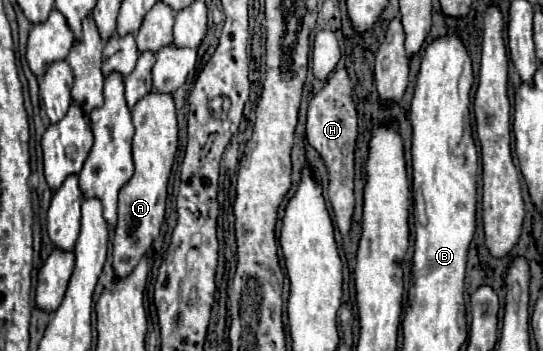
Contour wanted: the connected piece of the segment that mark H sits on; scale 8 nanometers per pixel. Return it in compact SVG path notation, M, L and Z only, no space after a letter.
M344 68L336 70L326 86L310 100L308 120L306 120L306 138L320 152L322 160L328 166L330 186L328 198L336 216L336 224L342 236L348 234L352 212L354 212L354 144L356 144L356 106L352 100L352 84Z

